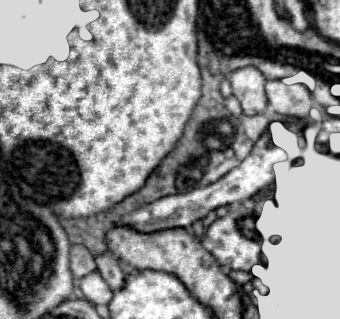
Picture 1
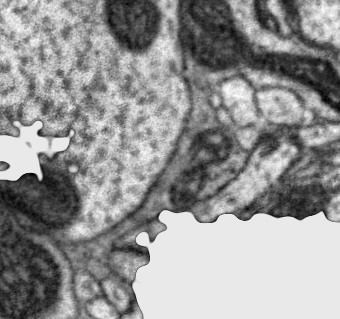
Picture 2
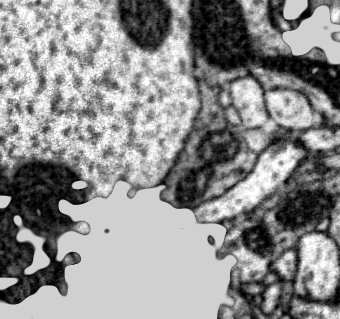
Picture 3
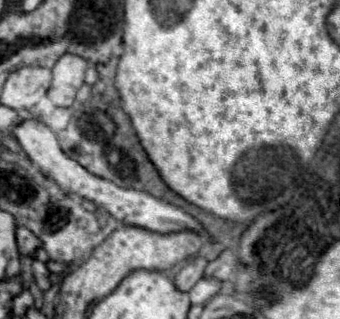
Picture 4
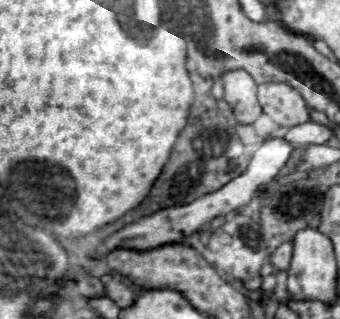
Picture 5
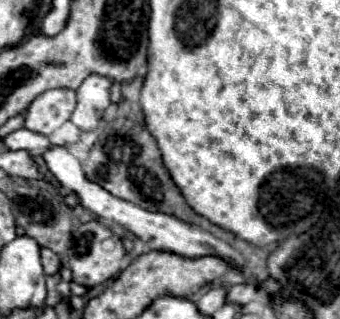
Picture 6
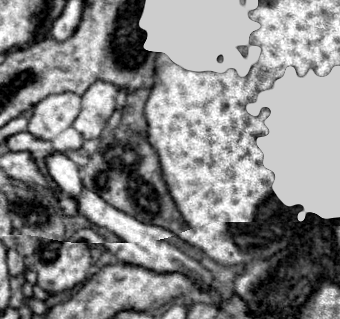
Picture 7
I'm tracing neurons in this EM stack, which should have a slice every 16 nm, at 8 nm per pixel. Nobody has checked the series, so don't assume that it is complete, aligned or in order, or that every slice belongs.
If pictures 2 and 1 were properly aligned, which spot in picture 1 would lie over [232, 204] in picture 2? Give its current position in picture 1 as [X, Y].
[234, 192]

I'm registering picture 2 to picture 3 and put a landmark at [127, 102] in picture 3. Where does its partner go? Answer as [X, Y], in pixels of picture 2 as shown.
[117, 105]

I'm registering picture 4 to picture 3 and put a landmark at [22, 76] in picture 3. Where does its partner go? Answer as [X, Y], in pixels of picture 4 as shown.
[293, 57]

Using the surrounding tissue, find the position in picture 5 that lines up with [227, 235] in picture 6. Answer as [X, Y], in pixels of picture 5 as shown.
[106, 230]

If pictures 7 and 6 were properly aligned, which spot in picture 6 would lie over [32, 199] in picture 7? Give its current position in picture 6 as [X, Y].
[35, 196]

